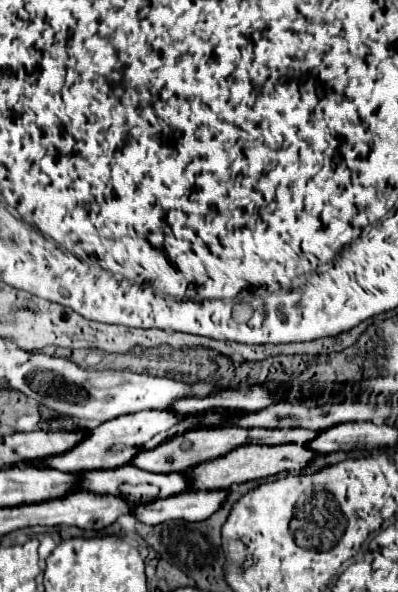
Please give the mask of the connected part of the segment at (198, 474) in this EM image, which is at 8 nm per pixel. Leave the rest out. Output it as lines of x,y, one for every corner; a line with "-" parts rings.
278,445
278,447
238,447
238,451
230,451
230,455
222,455
222,459
214,459
214,463
202,463
202,467
190,467
184,471
194,477
194,487
190,491
218,491
228,489
232,483
244,483
252,479
262,479
268,475
276,475
280,471
300,471
314,457
314,451
302,445

